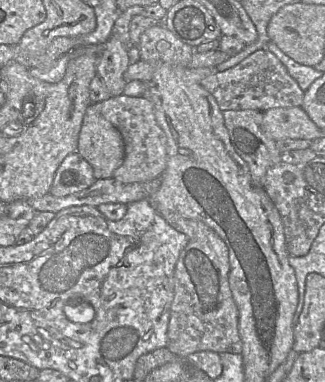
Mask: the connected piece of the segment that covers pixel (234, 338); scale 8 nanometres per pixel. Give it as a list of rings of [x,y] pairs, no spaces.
[[[164,214],[162,217],[171,227],[188,237],[188,243],[181,251],[175,266],[174,299],[166,347],[179,358],[186,358],[199,351],[241,353],[239,312],[228,281],[230,264],[226,244],[201,221],[177,214]]]

